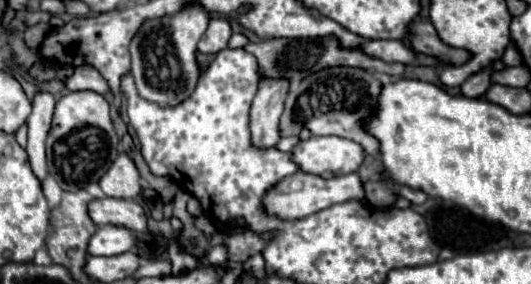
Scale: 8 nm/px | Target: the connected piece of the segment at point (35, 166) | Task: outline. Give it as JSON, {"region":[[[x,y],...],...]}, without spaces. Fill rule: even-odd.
{"region":[[[37,93],[33,99],[33,113],[27,119],[29,127],[29,143],[27,143],[27,155],[31,169],[39,181],[47,179],[47,159],[45,159],[45,139],[51,129],[53,121],[53,109],[55,99],[49,93]]]}

